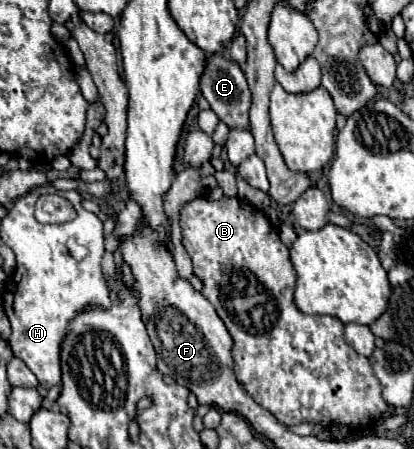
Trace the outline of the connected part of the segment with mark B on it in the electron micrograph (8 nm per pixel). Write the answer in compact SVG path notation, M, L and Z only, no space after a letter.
M200 195L200 197L188 201L188 203L184 203L180 207L180 229L182 229L182 245L186 247L192 263L194 263L194 275L204 283L202 295L214 305L218 317L222 319L222 323L226 325L228 333L234 339L234 349L232 349L232 355L234 355L234 373L236 373L238 381L242 383L242 387L254 397L254 401L260 407L268 409L280 423L284 423L288 427L290 425L298 425L302 421L314 421L314 423L322 423L322 425L342 423L342 425L348 425L352 429L362 429L362 427L372 427L382 417L382 413L388 409L388 405L386 405L386 401L380 395L380 385L378 385L378 381L376 381L376 377L372 373L370 361L366 357L360 357L346 343L342 321L336 319L336 317L330 317L330 315L306 315L306 313L298 311L298 307L294 305L292 295L294 295L294 279L296 279L296 273L294 273L292 263L290 263L290 257L288 257L288 247L280 241L278 229L270 223L270 219L260 209L248 205L246 201L242 201L238 197L222 197L218 201L212 201L206 195Z

